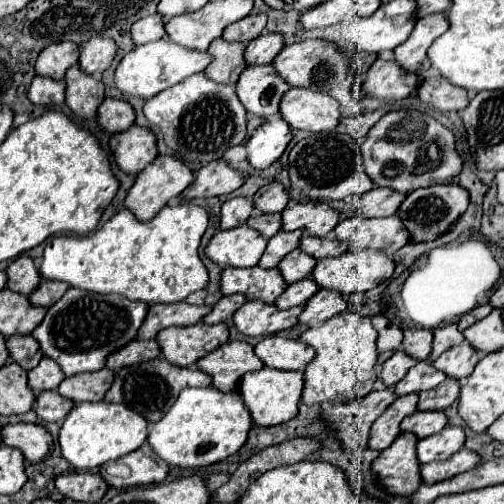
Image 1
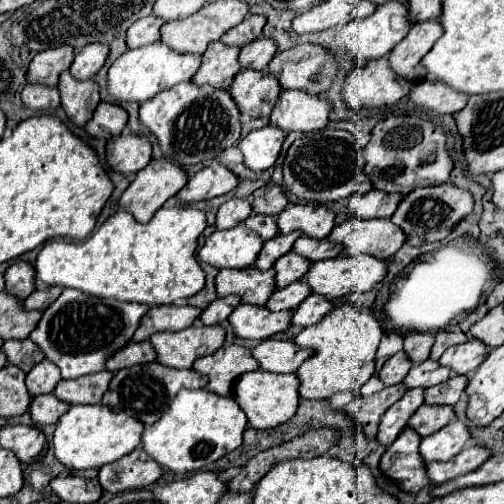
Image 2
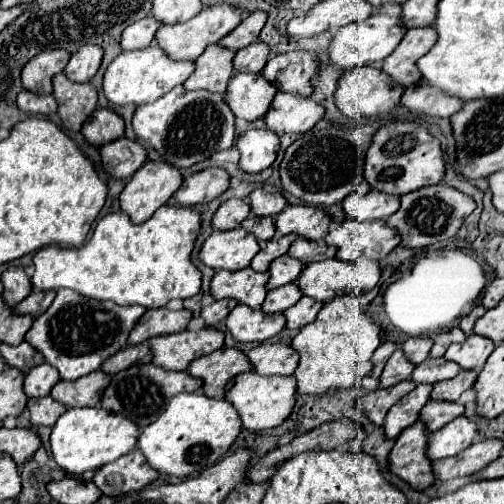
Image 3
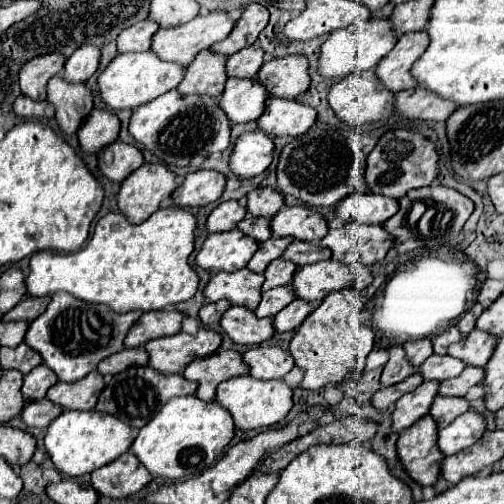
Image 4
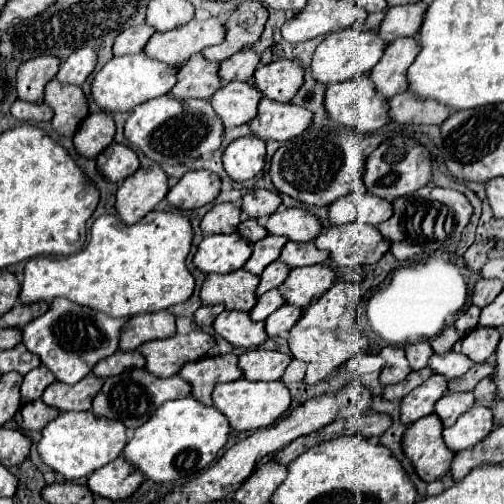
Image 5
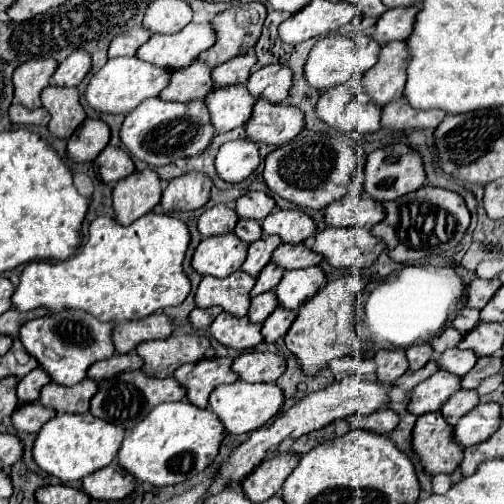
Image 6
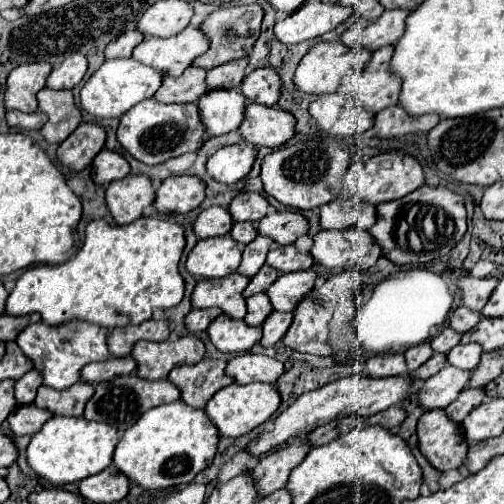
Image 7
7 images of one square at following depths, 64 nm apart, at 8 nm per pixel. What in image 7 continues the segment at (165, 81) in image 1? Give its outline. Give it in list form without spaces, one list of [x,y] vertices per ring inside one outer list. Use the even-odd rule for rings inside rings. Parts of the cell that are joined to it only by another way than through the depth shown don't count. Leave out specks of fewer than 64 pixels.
[[[116,58],[106,60],[84,84],[80,90],[80,108],[88,112],[94,118],[120,118],[124,112],[128,112],[134,104],[152,98],[154,92],[162,84],[162,74],[154,68],[140,64],[132,58]]]

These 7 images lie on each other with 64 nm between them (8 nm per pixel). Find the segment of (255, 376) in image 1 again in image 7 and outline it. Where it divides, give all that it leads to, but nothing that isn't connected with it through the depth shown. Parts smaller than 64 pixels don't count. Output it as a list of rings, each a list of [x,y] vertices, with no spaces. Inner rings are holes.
[[[260,382],[246,384],[246,386],[230,384],[228,388],[222,388],[220,392],[216,392],[216,396],[210,398],[204,412],[208,414],[212,424],[218,428],[220,436],[238,438],[238,436],[254,430],[256,426],[264,424],[276,412],[278,404],[280,404],[280,394],[270,384],[260,384]]]

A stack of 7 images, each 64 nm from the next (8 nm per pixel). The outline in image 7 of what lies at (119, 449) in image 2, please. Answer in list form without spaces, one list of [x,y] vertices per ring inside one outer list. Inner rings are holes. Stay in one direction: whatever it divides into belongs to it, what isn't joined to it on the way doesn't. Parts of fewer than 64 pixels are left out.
[[[52,416],[30,440],[26,448],[28,466],[52,486],[66,486],[72,482],[82,482],[84,478],[102,472],[112,462],[112,452],[118,444],[118,430],[80,418]]]

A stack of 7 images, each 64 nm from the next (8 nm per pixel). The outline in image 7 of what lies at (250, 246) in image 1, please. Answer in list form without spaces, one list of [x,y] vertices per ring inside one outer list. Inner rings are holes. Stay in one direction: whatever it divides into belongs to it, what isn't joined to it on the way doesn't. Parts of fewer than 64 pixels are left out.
[[[230,236],[196,242],[186,260],[186,270],[196,278],[222,278],[234,272],[242,258],[242,246]]]

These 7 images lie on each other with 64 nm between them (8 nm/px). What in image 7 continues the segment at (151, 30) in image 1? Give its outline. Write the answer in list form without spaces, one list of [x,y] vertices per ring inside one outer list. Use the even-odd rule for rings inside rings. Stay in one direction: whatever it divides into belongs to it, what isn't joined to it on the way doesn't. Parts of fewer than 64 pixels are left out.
[[[128,30],[104,48],[104,56],[106,58],[130,58],[134,46],[138,46],[142,40],[144,36],[138,30]]]

